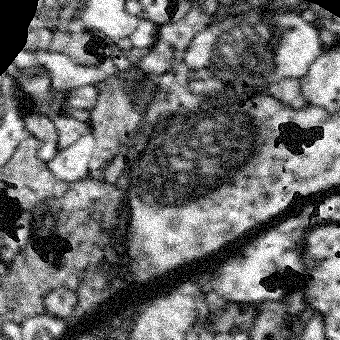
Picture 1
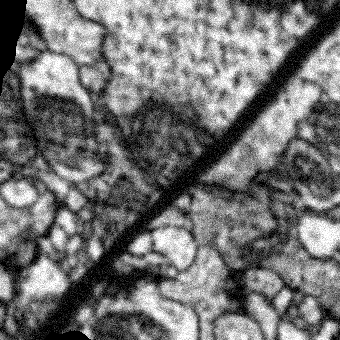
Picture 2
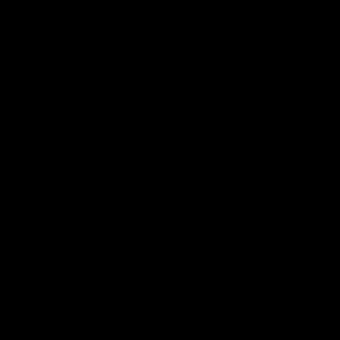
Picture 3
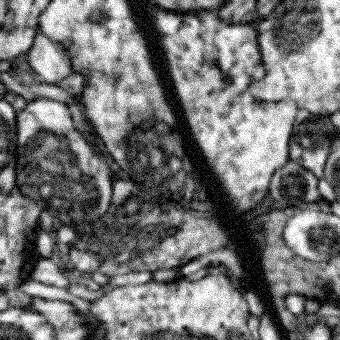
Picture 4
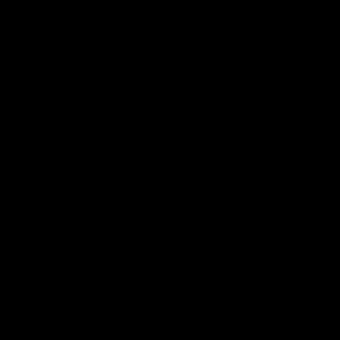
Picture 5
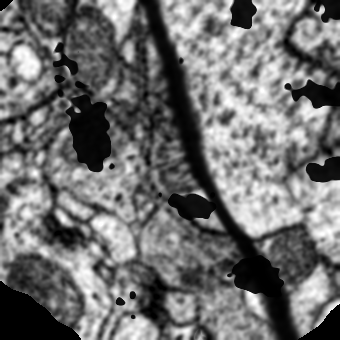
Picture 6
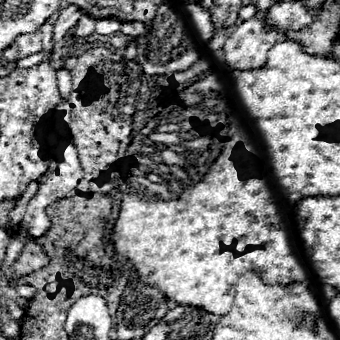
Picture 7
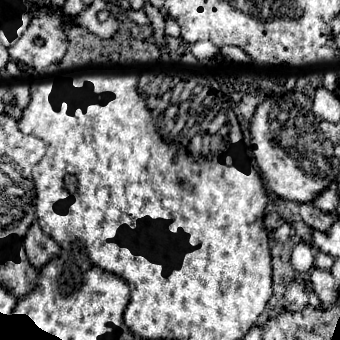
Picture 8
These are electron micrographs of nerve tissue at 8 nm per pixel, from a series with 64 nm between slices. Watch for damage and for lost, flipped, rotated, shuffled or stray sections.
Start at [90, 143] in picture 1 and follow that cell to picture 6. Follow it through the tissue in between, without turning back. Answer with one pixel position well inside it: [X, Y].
[119, 242]

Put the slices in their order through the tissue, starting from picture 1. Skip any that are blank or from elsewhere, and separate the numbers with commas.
1, 2, 6, 7, 4, 8

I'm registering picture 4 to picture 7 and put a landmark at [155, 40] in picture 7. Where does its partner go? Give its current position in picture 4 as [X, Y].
[64, 196]

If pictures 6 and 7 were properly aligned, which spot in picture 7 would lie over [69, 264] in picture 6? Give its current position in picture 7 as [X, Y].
[7, 149]

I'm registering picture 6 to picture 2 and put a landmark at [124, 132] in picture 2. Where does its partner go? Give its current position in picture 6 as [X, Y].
[148, 67]

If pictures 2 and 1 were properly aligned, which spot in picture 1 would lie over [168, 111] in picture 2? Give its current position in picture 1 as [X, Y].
[237, 155]

